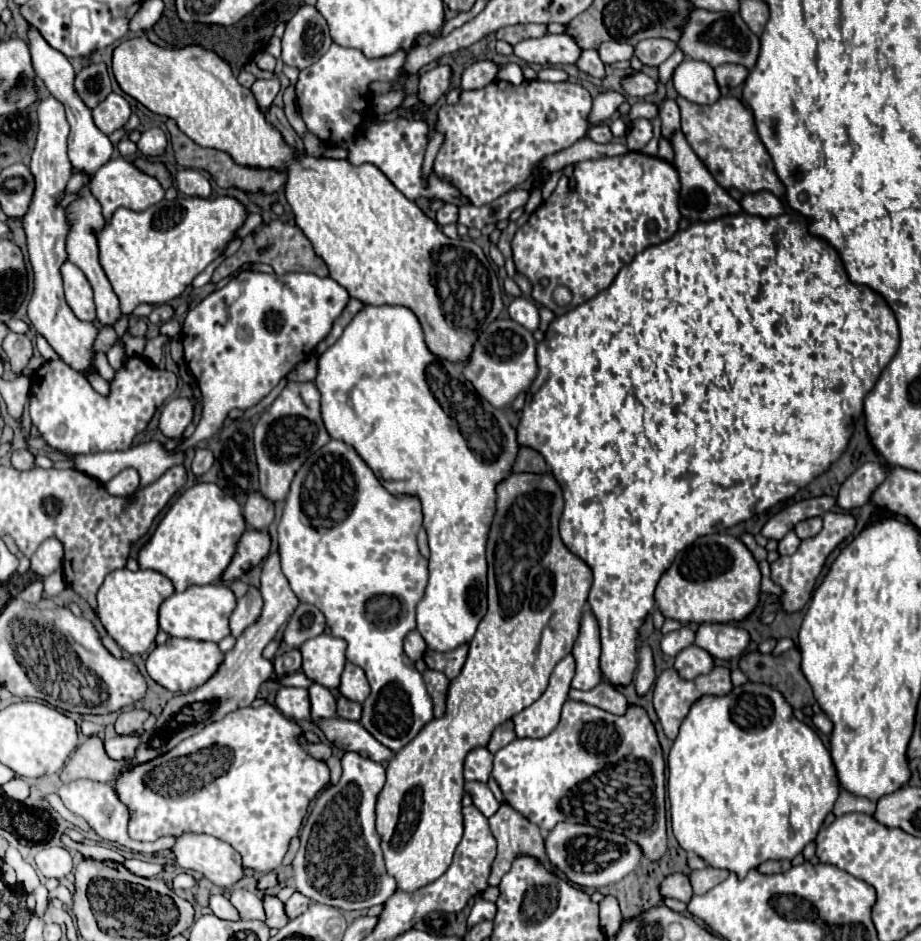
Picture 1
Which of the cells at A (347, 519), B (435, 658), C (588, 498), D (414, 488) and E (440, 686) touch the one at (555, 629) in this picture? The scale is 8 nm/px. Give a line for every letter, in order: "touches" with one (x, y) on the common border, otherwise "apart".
A: touches (414, 737)
B: touches (464, 663)
C: touches (564, 543)
D: touches (487, 559)
E: touches (445, 702)

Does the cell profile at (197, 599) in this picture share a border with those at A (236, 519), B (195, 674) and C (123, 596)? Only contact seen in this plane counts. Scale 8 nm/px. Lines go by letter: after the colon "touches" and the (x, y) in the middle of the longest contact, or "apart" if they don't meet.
A: touches (193, 585)
B: touches (194, 639)
C: touches (160, 606)

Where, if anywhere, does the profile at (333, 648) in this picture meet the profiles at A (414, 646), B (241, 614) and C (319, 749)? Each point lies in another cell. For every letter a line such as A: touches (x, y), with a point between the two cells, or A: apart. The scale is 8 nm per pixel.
A: apart
B: apart
C: apart

